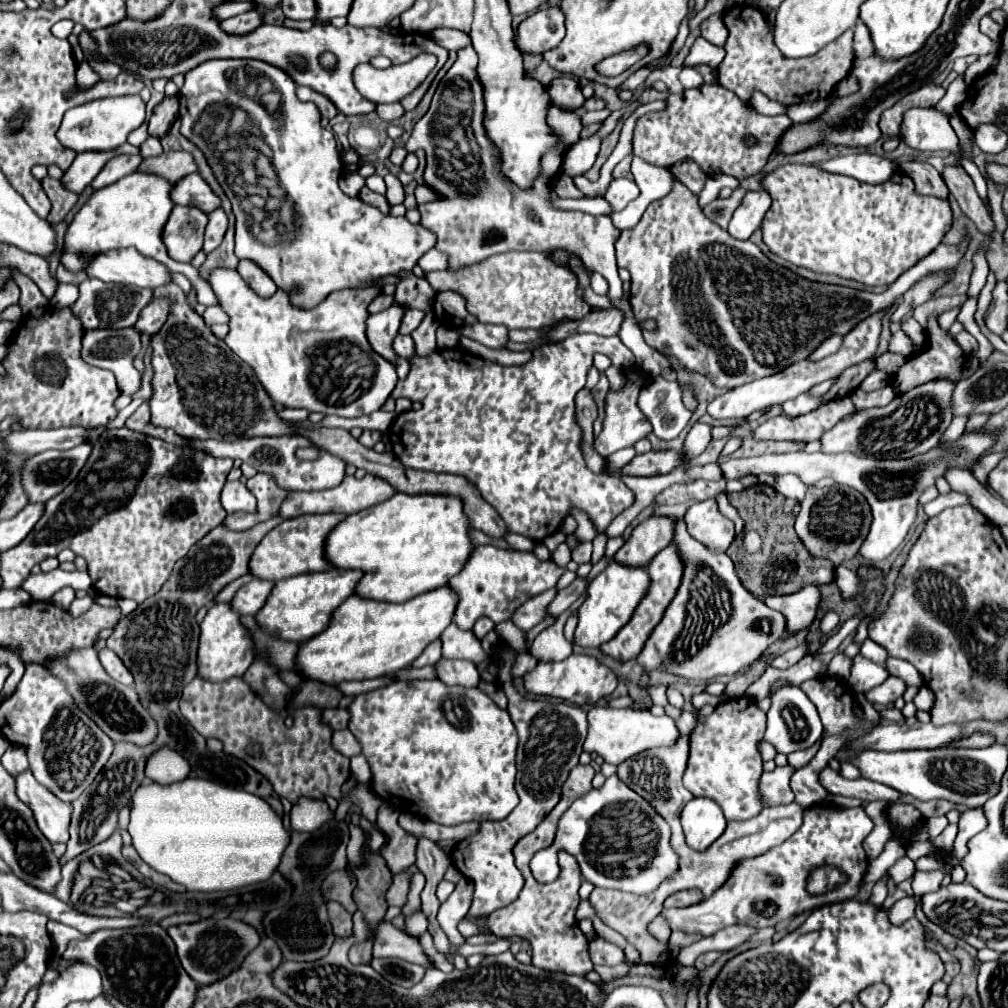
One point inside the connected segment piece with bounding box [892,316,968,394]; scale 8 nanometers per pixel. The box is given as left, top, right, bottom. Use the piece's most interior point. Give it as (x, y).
(943, 359)

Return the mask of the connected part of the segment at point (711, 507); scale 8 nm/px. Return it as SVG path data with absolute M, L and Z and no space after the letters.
M716 500L694 504L686 512L684 522L688 526L688 534L710 550L726 552L730 542L734 540L734 522L722 516Z

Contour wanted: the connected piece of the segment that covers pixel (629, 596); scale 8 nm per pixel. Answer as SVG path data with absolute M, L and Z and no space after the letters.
M612 560L588 586L586 600L578 610L578 626L574 632L574 644L582 648L598 648L612 640L622 626L628 624L636 606L650 588L650 576L646 568L630 568Z

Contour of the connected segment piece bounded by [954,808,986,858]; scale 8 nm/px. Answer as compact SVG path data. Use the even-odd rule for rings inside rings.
M972 808L972 810L964 810L960 814L960 822L958 822L958 836L954 840L954 852L958 858L964 858L964 850L968 840L978 834L980 830L984 830L986 826L986 818L984 818L984 810L982 808Z

